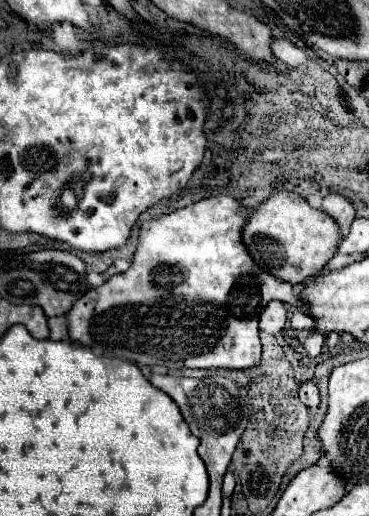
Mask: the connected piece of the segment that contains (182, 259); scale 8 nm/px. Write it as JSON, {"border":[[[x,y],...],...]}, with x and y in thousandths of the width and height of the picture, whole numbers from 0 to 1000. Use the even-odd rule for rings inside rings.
{"border":[[[593,376],[545,391],[528,391],[507,403],[474,407],[469,415],[447,415],[425,426],[393,430],[382,442],[382,457],[377,457],[377,477],[366,484],[360,508],[350,516],[344,527],[333,531],[312,531],[301,535],[285,550],[274,550],[268,558],[241,562],[225,578],[214,578],[198,597],[182,605],[182,620],[187,620],[187,651],[198,663],[220,667],[220,671],[241,671],[263,690],[312,690],[328,698],[350,698],[366,705],[393,705],[393,709],[453,709],[458,717],[485,717],[485,713],[626,713],[626,717],[664,717],[680,709],[696,709],[707,698],[707,667],[702,667],[702,612],[713,605],[713,597],[740,581],[740,578],[778,578],[778,589],[816,597],[816,581],[805,574],[805,566],[794,562],[789,547],[767,547],[756,539],[745,539],[740,531],[724,531],[718,523],[696,519],[696,512],[686,508],[686,500],[669,492],[669,481],[659,477],[659,438],[675,422],[675,403],[664,403],[637,380],[626,376]]]}

